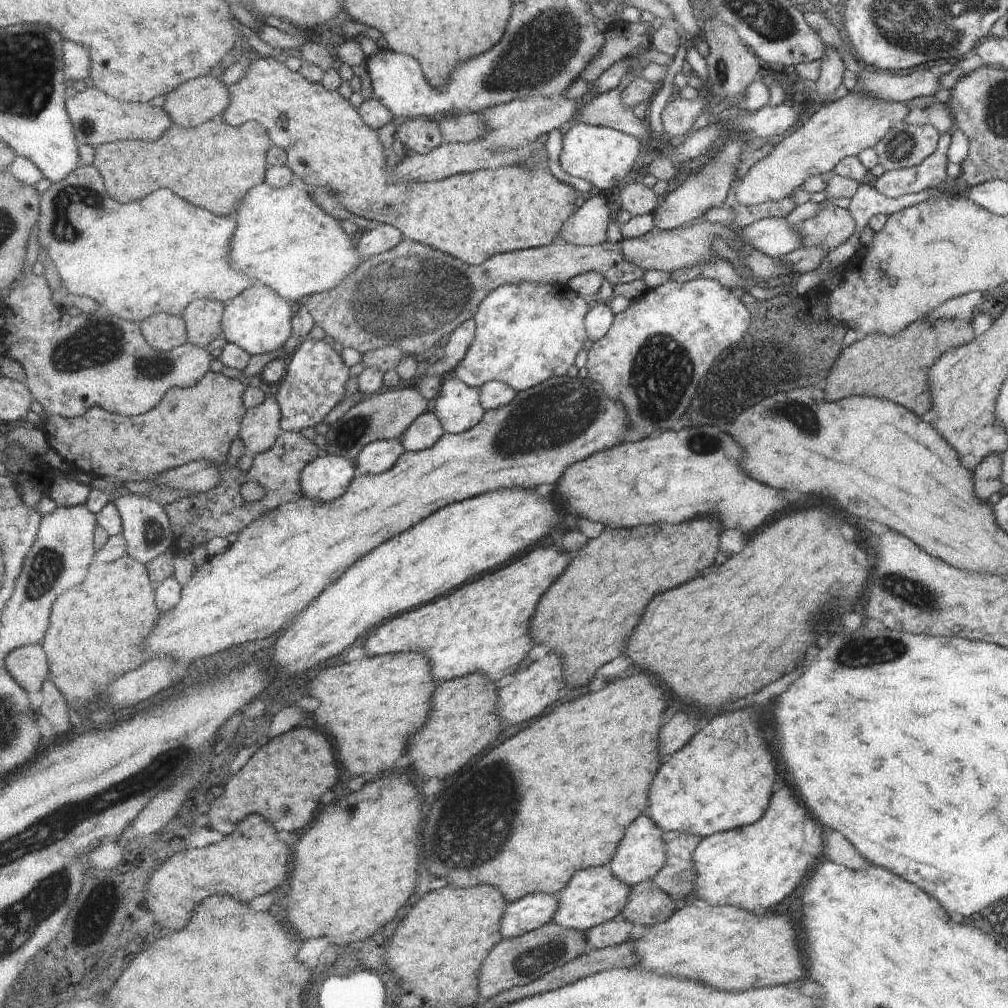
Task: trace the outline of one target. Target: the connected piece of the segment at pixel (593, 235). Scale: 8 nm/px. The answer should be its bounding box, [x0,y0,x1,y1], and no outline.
[559,192,615,246]

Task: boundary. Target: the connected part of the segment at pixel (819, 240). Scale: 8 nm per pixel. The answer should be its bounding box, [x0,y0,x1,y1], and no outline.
[793,202,855,253]

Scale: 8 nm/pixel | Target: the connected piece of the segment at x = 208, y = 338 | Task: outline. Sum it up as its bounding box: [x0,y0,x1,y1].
[181,298,226,347]

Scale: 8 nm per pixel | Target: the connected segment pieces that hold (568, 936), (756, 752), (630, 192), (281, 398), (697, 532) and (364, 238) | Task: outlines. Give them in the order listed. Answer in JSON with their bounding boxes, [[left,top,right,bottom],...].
[[480,922,592,1000],[648,710,775,837],[616,180,661,217],[275,339,351,432],[533,520,721,687],[356,223,403,259]]

